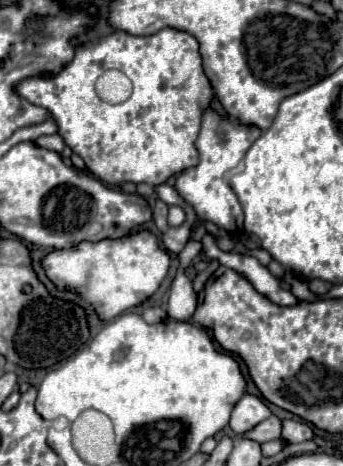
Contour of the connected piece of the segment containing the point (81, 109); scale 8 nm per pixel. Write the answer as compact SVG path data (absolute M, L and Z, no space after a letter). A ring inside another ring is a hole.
M161 29L155 35L131 35L115 31L109 37L85 43L77 47L77 53L71 63L55 77L41 75L23 79L17 87L17 93L33 105L41 105L51 111L53 119L59 123L59 135L63 141L85 161L87 169L107 185L119 187L123 183L149 183L161 185L169 177L189 169L199 163L199 153L195 149L195 139L201 129L203 113L217 99L215 89L205 75L203 57L199 53L199 41L191 33L181 29ZM107 69L119 69L133 81L133 93L123 103L105 103L95 91L95 81Z

